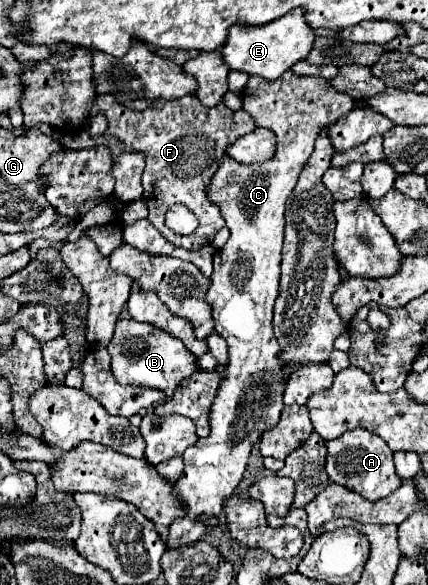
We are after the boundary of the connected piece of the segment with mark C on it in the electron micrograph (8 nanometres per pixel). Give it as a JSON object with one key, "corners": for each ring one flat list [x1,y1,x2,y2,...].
{"corners":[[292,71,284,73,280,81,268,81,264,77,250,76,244,87,244,109,256,119,260,127,268,127,274,131,278,149,276,155,264,163,252,163,242,165,234,161,232,157,224,157,220,163,220,169,212,177,208,185,208,197,220,207,222,217,226,221,226,227,230,229,230,239,222,249,214,255,214,273,212,273,212,285,206,293,206,301,212,305,212,317,216,323,218,335,222,335,228,343,228,367,220,381,218,395,210,407,210,435,204,439,198,439,194,447,188,447,184,451,184,473,176,481,176,489,184,499,186,505,186,517,176,519,170,525,168,535,168,549,178,549,182,545,190,545,194,541,200,541,208,527,204,527,202,521,196,521,198,515,220,515,222,505,234,489,238,487,242,473,246,469,248,457,256,441,262,437,266,429,272,429,276,421,280,419,280,411,284,407,282,393,286,383,280,381,280,347,272,331,272,311,274,301,278,297,278,283,280,283,280,259,282,259,282,239,284,239,284,203,288,195,292,193,298,175,308,161,308,157,314,151,316,137,324,127,338,121,342,115,346,115,354,107,354,99,348,97,348,93,336,93,328,79,322,77,306,77,296,75]]}

